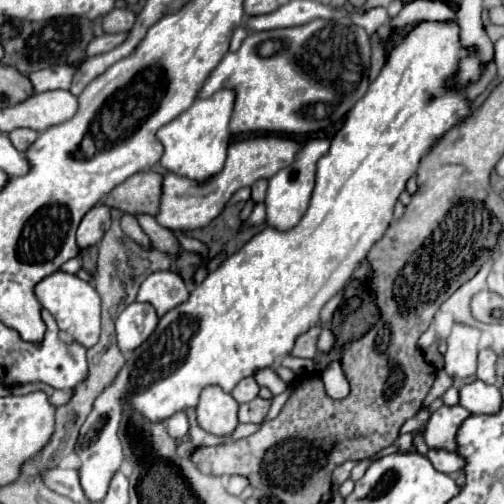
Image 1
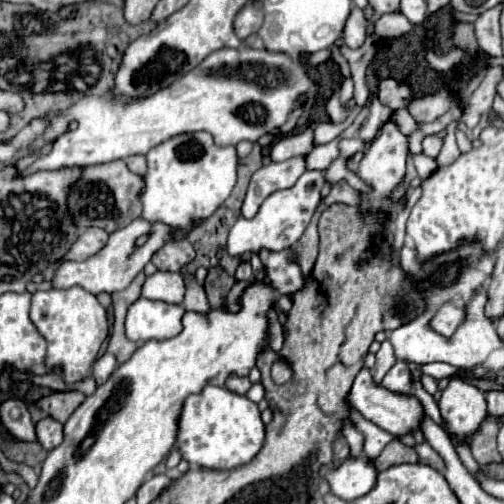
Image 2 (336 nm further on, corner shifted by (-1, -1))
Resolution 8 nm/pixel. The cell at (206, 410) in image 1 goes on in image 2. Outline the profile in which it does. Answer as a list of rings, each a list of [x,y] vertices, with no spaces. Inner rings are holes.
[[[205,386],[199,394],[191,394],[185,400],[179,418],[177,446],[189,464],[199,464],[201,468],[211,470],[231,470],[243,466],[259,452],[263,438],[265,426],[261,422],[261,414],[257,404],[247,396],[233,394],[231,390],[219,386]]]

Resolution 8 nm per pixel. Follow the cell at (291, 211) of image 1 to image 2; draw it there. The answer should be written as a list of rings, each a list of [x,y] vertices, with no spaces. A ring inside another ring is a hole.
[[[307,170],[297,180],[295,186],[277,190],[271,196],[267,196],[255,218],[235,222],[235,226],[229,232],[227,252],[231,256],[241,256],[245,252],[259,252],[261,248],[283,250],[283,248],[291,248],[293,244],[297,244],[297,240],[303,236],[319,200],[321,200],[323,180],[325,180],[325,176],[321,170]]]

